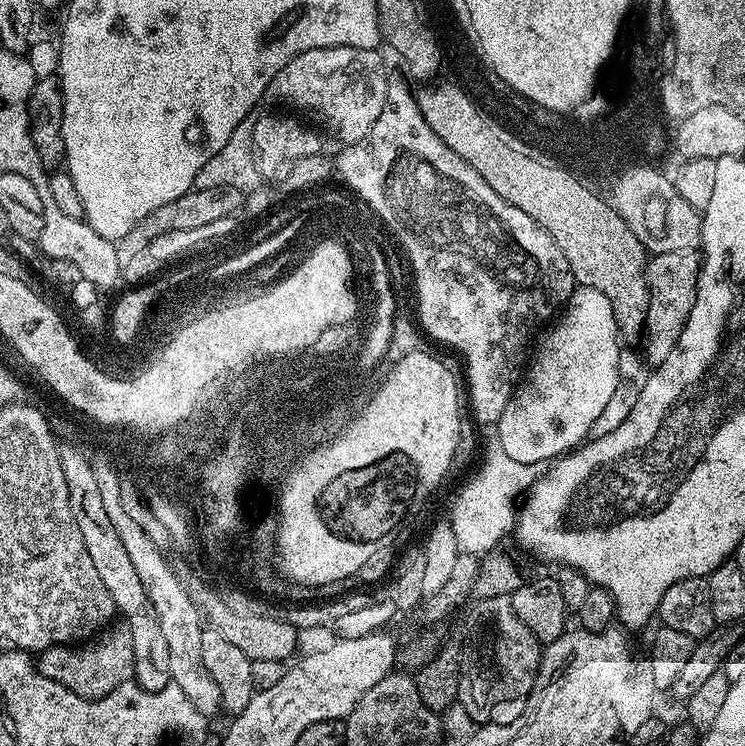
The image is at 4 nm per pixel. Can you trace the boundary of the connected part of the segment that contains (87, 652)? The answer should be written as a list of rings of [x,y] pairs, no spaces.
[[[117,623],[117,628],[108,626],[95,638],[87,642],[72,644],[56,644],[39,653],[38,667],[40,673],[54,682],[69,688],[84,700],[103,700],[119,684],[129,683],[133,679],[132,662],[134,646],[130,638],[127,624]]]

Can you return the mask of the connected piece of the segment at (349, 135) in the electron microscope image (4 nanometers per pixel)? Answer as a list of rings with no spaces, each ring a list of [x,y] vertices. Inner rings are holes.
[[[370,48],[306,50],[306,54],[298,54],[298,58],[286,62],[286,66],[278,70],[268,87],[267,99],[288,103],[293,113],[311,122],[325,137],[333,136],[344,146],[356,144],[370,134],[386,102],[389,77],[384,76],[380,54]]]

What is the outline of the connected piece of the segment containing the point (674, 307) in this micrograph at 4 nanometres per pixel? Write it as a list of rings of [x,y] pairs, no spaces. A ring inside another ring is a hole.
[[[693,252],[658,253],[648,262],[648,322],[643,355],[649,365],[661,364],[674,350],[696,301],[696,283],[700,281],[701,257]]]

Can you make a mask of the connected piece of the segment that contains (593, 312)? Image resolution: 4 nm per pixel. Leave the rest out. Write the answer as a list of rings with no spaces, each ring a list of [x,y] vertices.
[[[577,287],[552,326],[548,333],[543,333],[540,353],[531,357],[526,375],[517,383],[506,410],[502,410],[502,418],[494,425],[502,450],[506,450],[514,462],[533,466],[540,466],[543,460],[555,461],[585,443],[594,422],[598,422],[598,414],[602,414],[606,402],[614,394],[614,386],[618,386],[620,381],[618,358],[622,341],[616,330],[614,310],[610,310],[610,301],[602,293]]]

